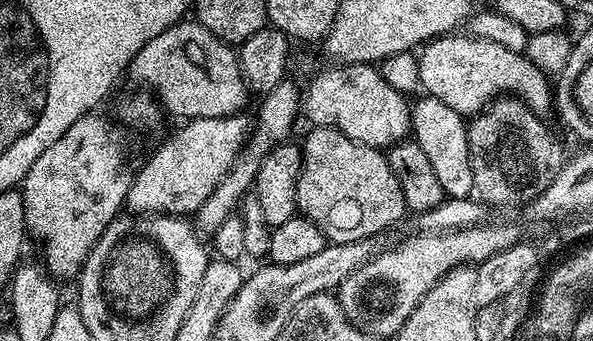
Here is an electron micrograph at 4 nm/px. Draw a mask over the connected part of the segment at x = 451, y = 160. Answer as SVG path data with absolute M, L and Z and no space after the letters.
M427 93L421 94L411 104L412 130L411 138L426 153L438 185L450 199L466 199L475 192L474 169L470 169L470 145L468 144L468 123L465 116L459 115L450 105L442 105L438 97Z

